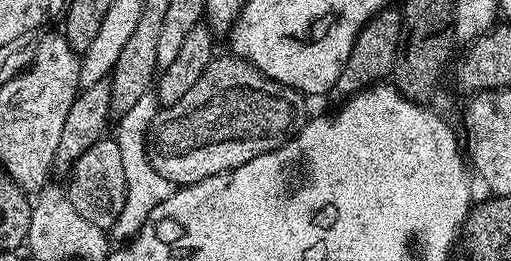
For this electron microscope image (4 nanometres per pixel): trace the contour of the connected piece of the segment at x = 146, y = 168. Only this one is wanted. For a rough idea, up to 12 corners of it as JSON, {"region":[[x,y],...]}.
{"region":[[156,94],[116,120],[125,204],[111,229],[128,241],[172,195],[151,165],[147,132]]}

